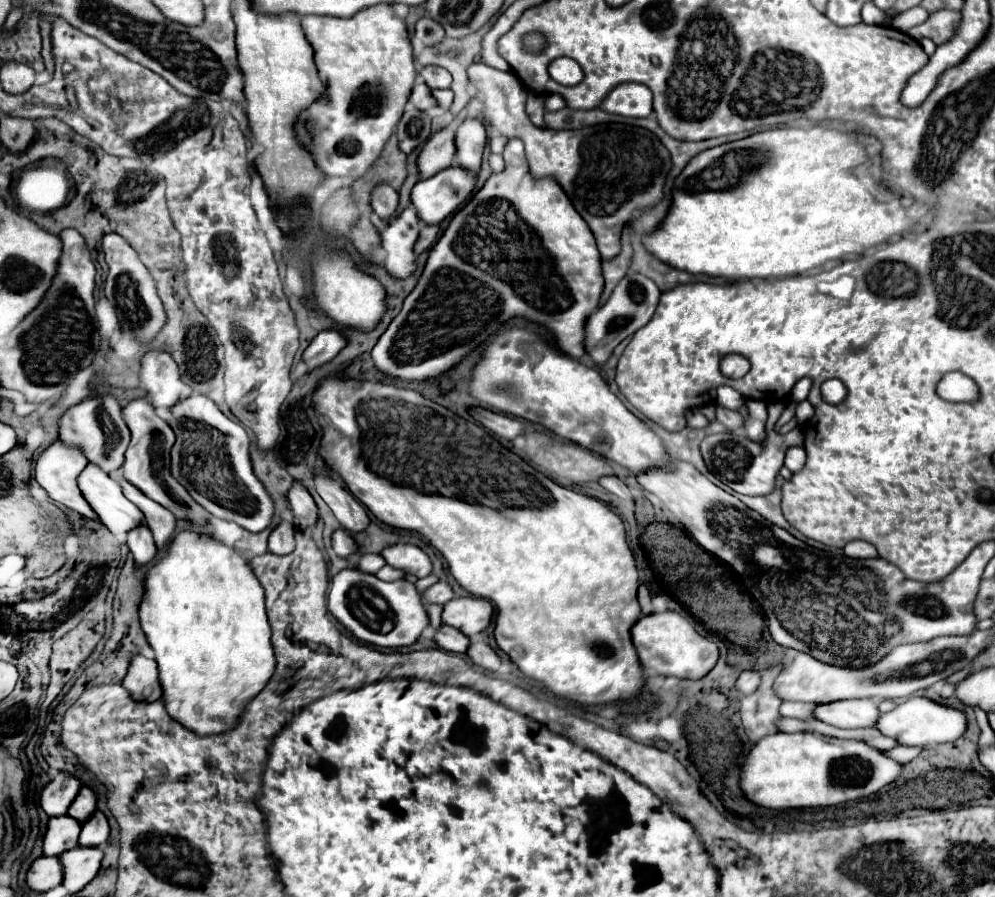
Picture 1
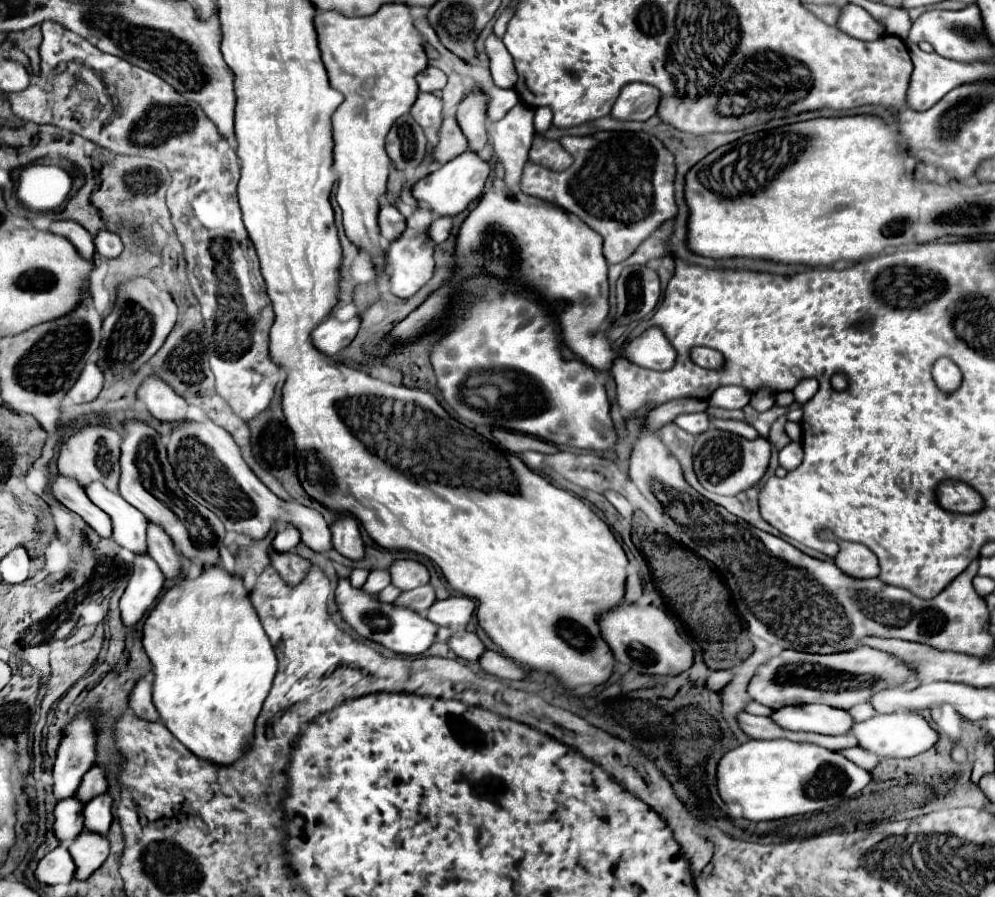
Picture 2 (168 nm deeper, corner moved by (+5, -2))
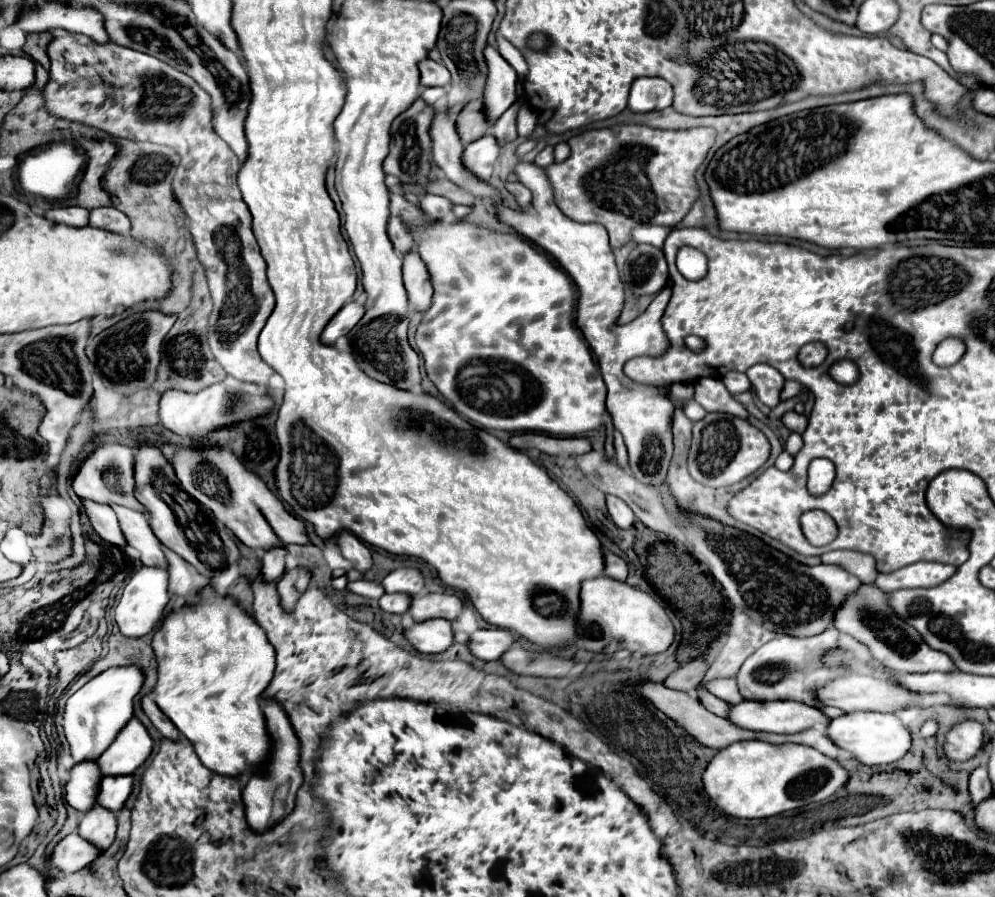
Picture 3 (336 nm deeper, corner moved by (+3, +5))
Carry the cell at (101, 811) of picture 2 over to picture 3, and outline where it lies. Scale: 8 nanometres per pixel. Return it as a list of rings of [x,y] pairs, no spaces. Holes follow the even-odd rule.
[[[132,774],[126,776],[104,776],[100,794],[98,794],[98,804],[104,808],[112,808],[112,812],[120,810],[126,802],[126,798],[132,792]]]

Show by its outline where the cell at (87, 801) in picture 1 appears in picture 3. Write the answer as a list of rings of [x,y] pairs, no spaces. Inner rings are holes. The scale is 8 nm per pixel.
[[[132,716],[128,724],[118,732],[114,742],[100,754],[98,764],[104,776],[132,774],[150,756],[154,742],[144,724]]]

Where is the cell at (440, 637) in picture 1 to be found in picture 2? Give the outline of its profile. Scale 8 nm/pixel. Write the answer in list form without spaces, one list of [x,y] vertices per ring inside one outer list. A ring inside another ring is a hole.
[[[458,631],[450,637],[448,641],[450,649],[462,657],[462,659],[468,659],[468,661],[476,661],[482,653],[484,653],[484,645],[482,641],[474,635],[474,633],[468,633],[468,631]]]

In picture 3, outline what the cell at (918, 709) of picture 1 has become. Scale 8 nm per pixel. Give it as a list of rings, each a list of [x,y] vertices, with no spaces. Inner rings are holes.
[[[850,712],[834,718],[826,726],[826,736],[844,752],[848,752],[854,760],[866,766],[890,764],[900,760],[910,748],[910,732],[900,724],[896,714],[880,714],[880,712]]]

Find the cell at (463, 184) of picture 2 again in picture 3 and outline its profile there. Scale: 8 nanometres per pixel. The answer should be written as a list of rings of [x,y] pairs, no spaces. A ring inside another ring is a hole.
[[[488,134],[468,144],[462,158],[466,160],[466,168],[470,168],[470,172],[482,176],[482,180],[488,180],[492,176],[492,168],[498,156],[500,156],[500,144],[494,136]]]

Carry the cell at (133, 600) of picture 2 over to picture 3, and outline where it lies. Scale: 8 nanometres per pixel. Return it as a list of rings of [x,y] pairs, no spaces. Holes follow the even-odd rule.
[[[144,566],[138,570],[138,574],[134,574],[130,578],[130,582],[126,584],[122,598],[116,606],[116,624],[124,636],[140,638],[140,636],[146,636],[148,632],[154,630],[154,626],[162,620],[164,608],[168,604],[166,584],[168,584],[168,572],[162,572],[158,568],[146,568]]]

